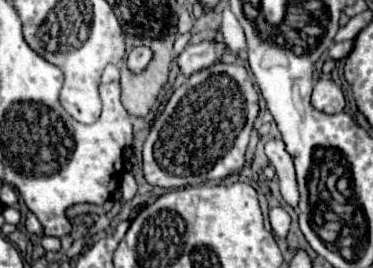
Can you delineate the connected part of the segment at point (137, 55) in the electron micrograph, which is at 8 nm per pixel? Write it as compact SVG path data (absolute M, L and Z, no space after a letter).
M144 45L138 46L128 55L128 67L130 67L130 71L138 73L148 65L150 59L152 59L152 51Z

